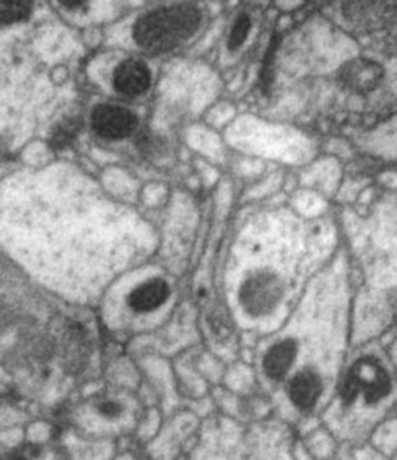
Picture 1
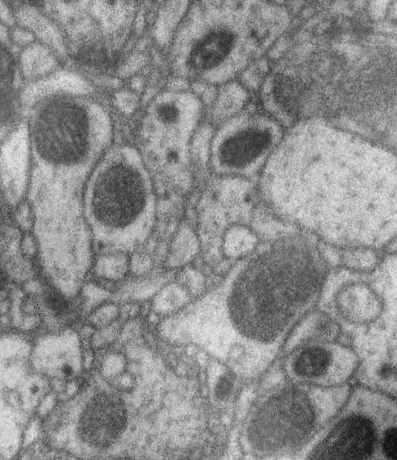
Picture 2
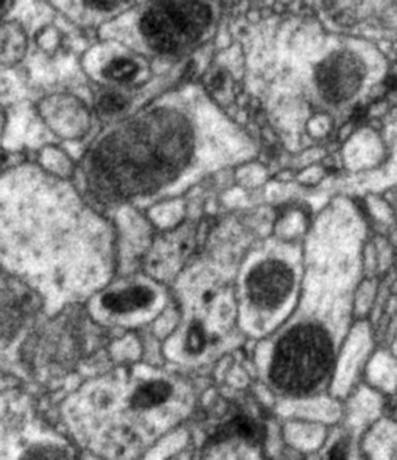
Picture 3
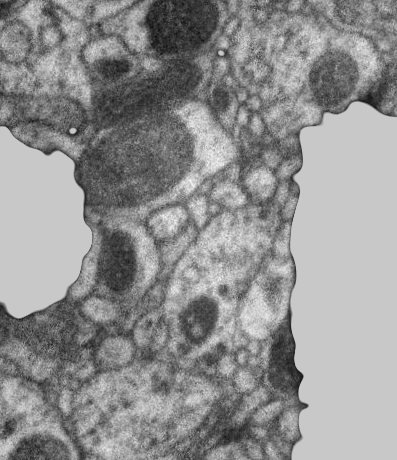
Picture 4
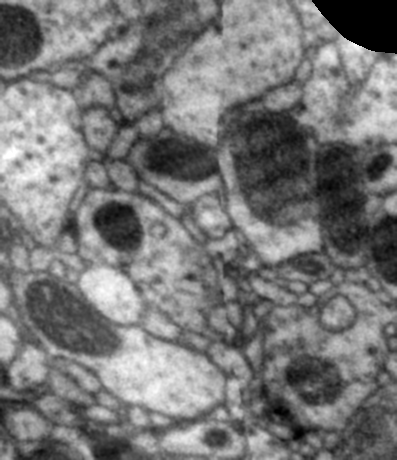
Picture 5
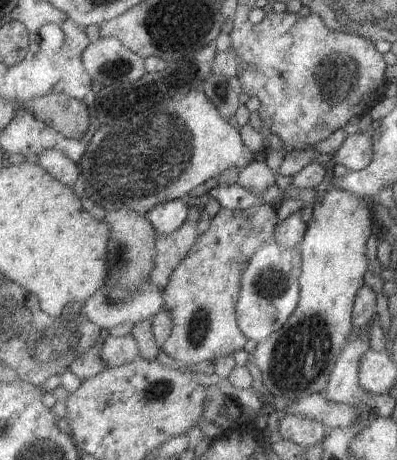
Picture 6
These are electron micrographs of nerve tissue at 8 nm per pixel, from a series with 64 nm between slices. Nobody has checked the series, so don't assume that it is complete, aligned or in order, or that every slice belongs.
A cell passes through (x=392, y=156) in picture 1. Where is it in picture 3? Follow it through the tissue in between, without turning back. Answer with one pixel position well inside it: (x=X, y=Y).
(x=366, y=149)

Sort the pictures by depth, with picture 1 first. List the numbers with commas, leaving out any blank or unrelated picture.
1, 2, 3, 6, 4, 5

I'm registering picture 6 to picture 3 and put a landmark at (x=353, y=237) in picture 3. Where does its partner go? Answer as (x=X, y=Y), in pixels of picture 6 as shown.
(x=353, y=237)

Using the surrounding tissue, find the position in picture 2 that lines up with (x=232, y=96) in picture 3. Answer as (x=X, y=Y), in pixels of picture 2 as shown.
(x=204, y=368)

